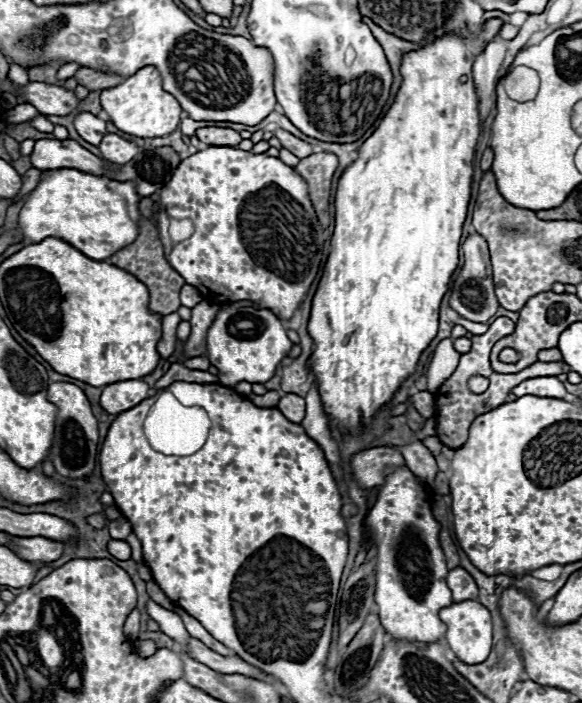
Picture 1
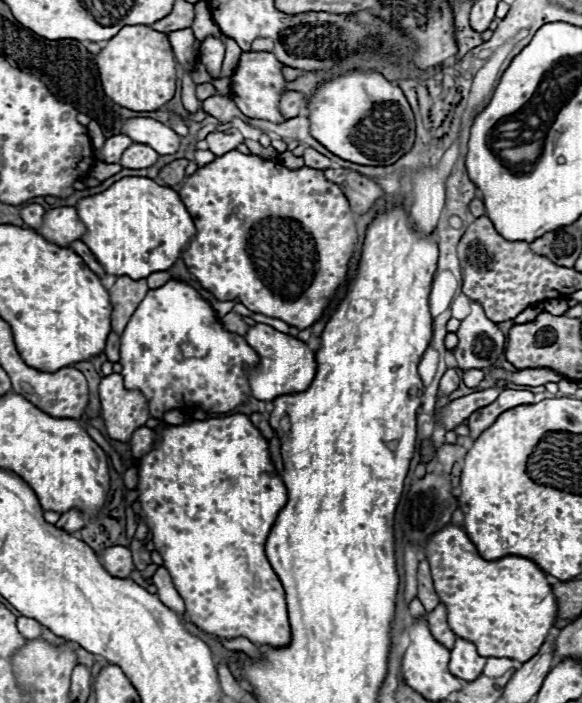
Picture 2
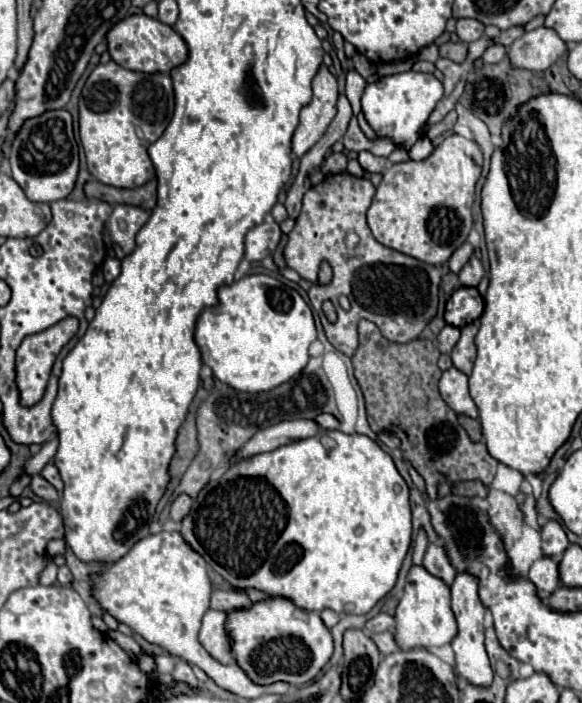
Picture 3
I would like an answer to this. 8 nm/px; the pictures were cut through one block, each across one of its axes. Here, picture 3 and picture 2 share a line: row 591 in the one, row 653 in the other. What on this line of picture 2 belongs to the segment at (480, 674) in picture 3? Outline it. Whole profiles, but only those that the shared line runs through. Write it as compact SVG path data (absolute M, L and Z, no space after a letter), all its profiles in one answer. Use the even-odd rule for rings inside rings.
M458 638L454 648L452 648L450 672L460 680L470 682L470 680L476 680L482 674L484 666L486 666L486 658L478 656L476 646L472 642Z

